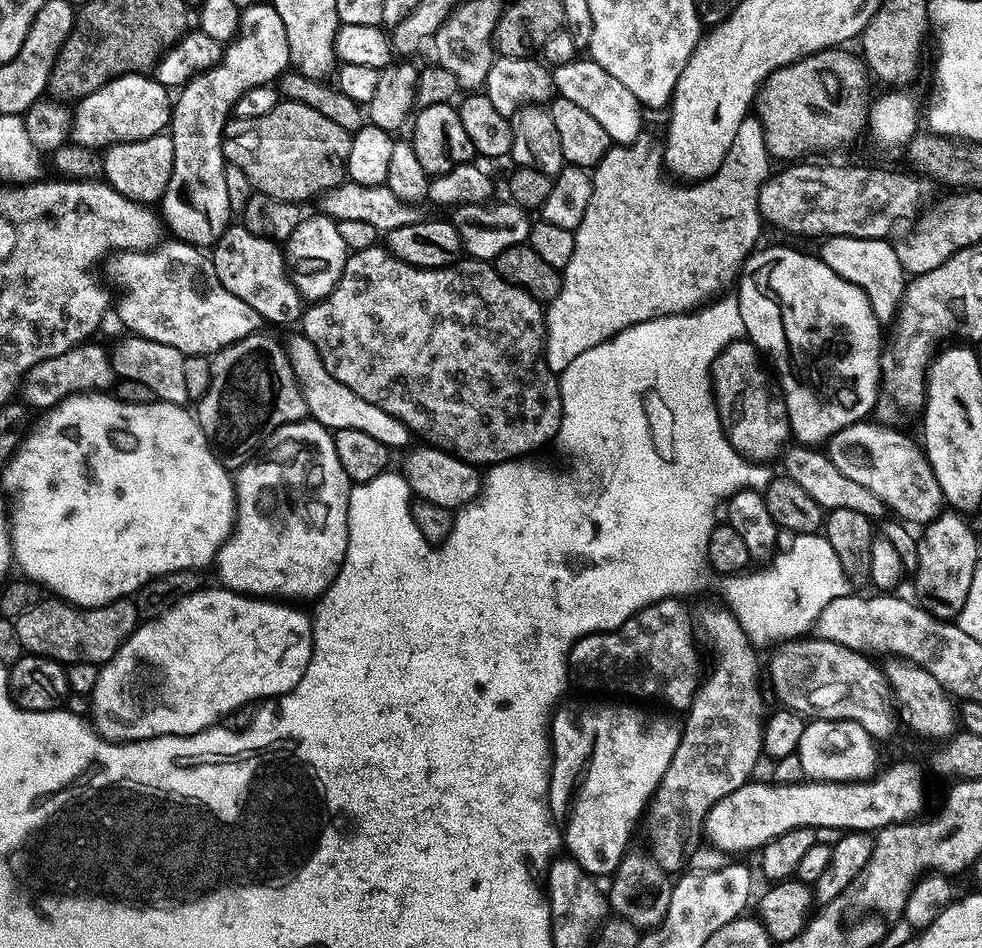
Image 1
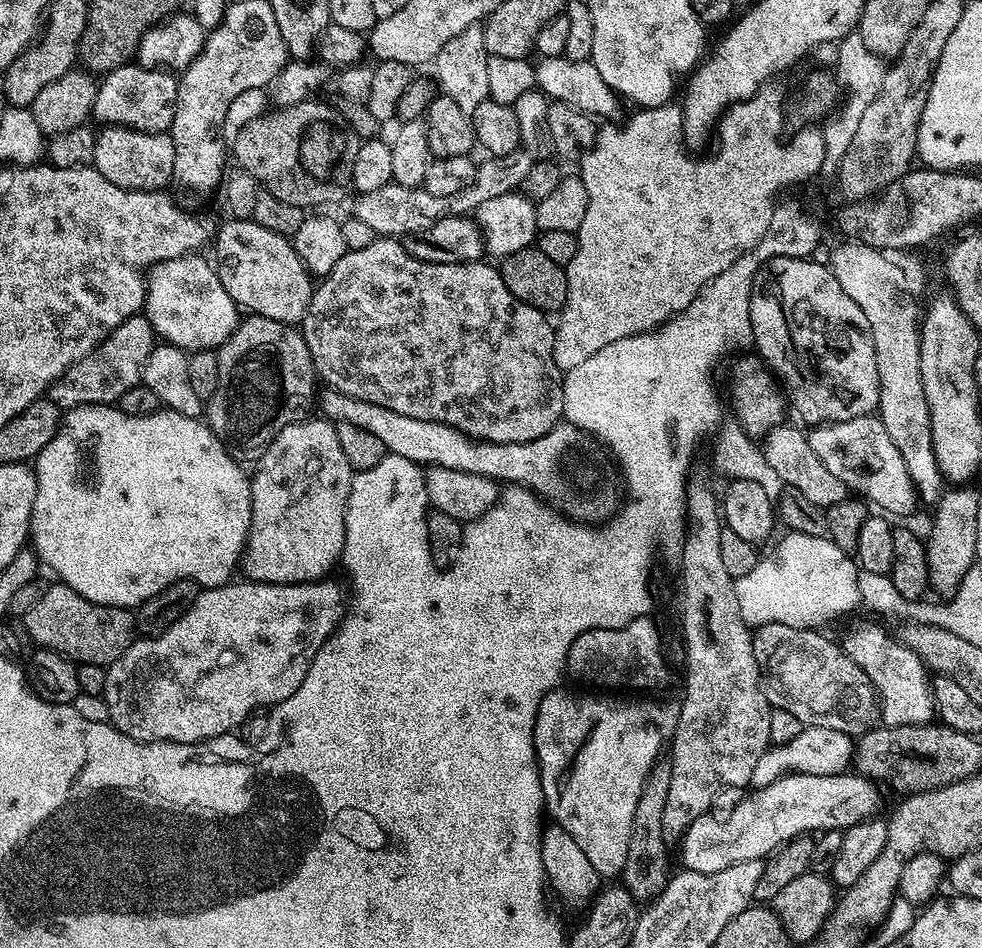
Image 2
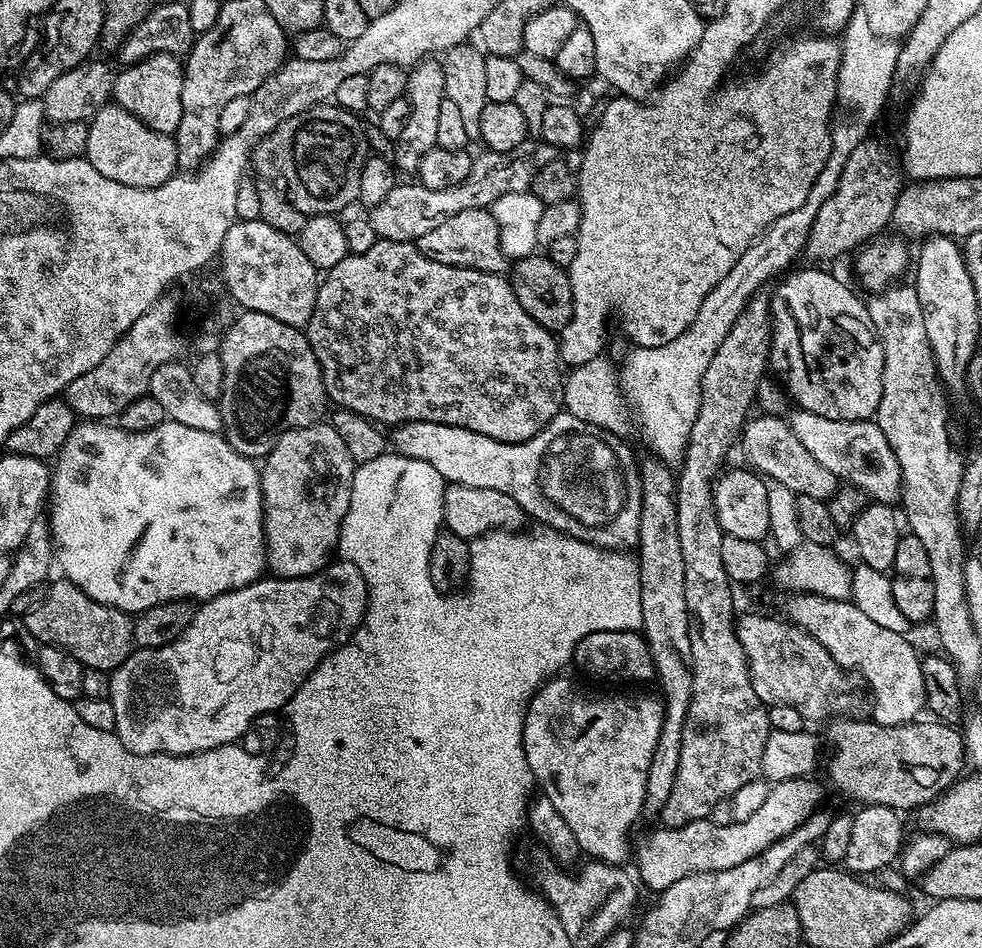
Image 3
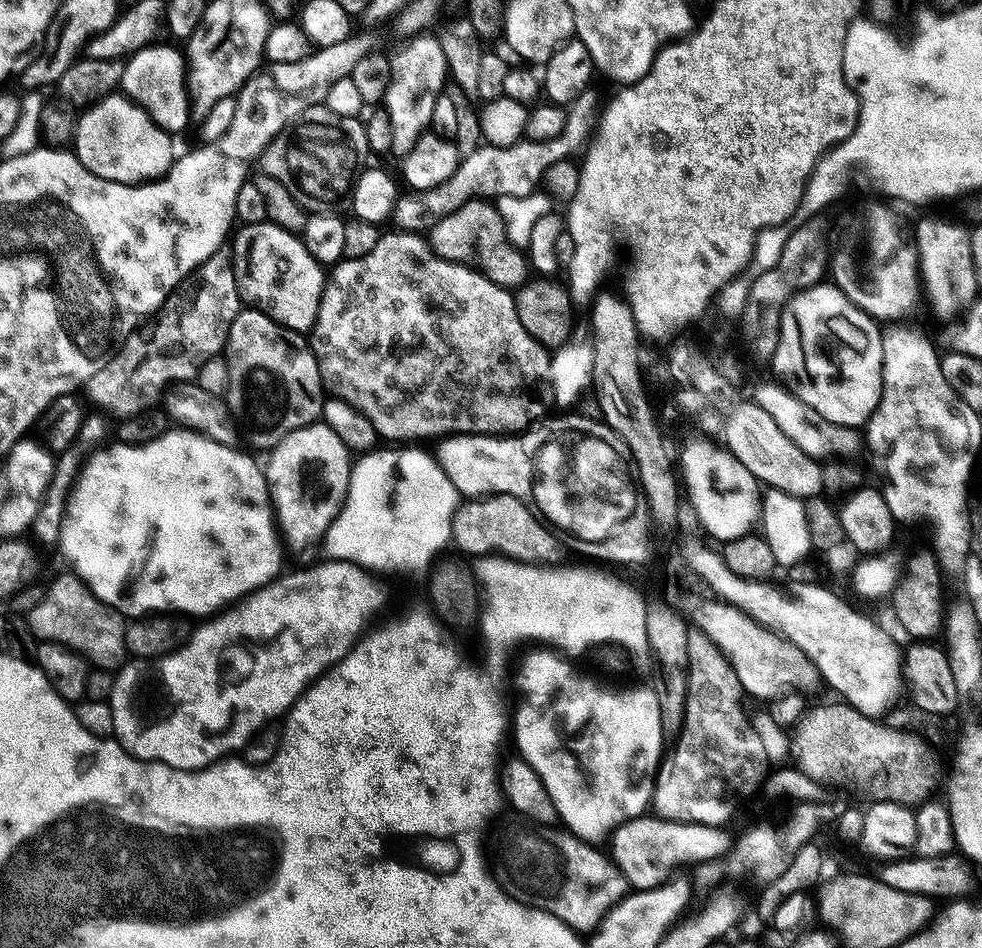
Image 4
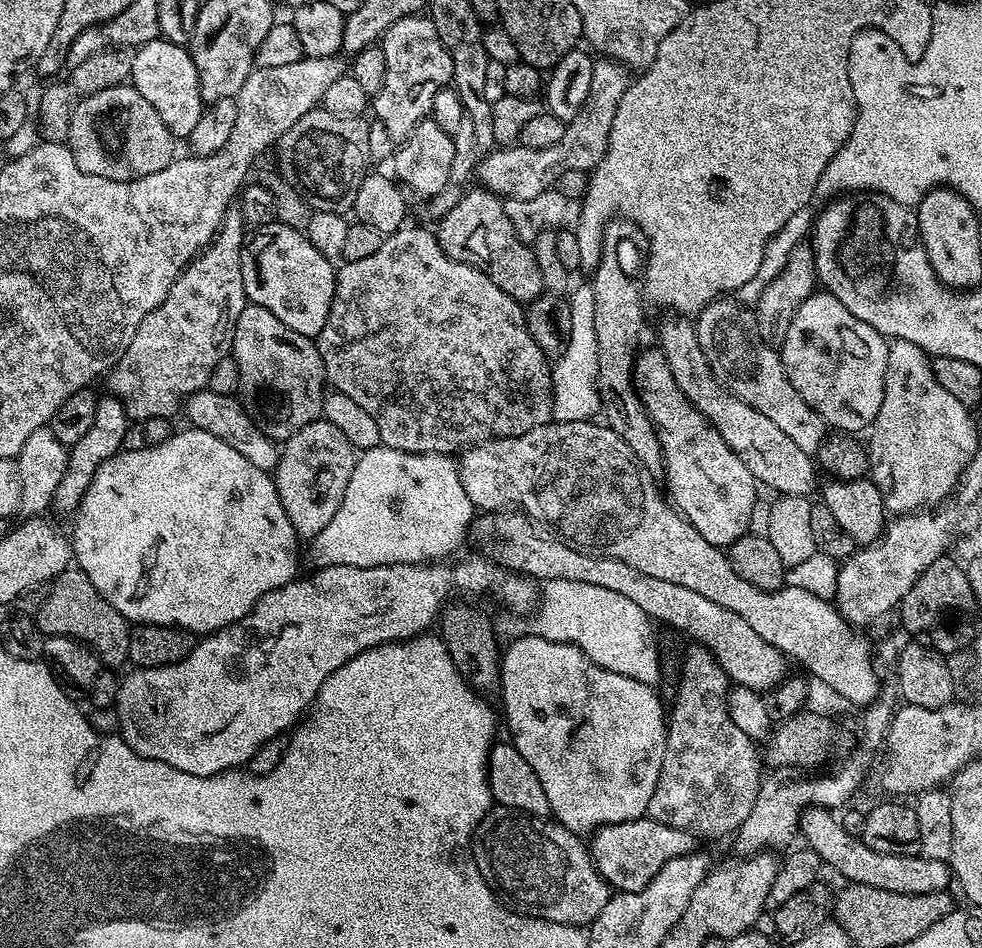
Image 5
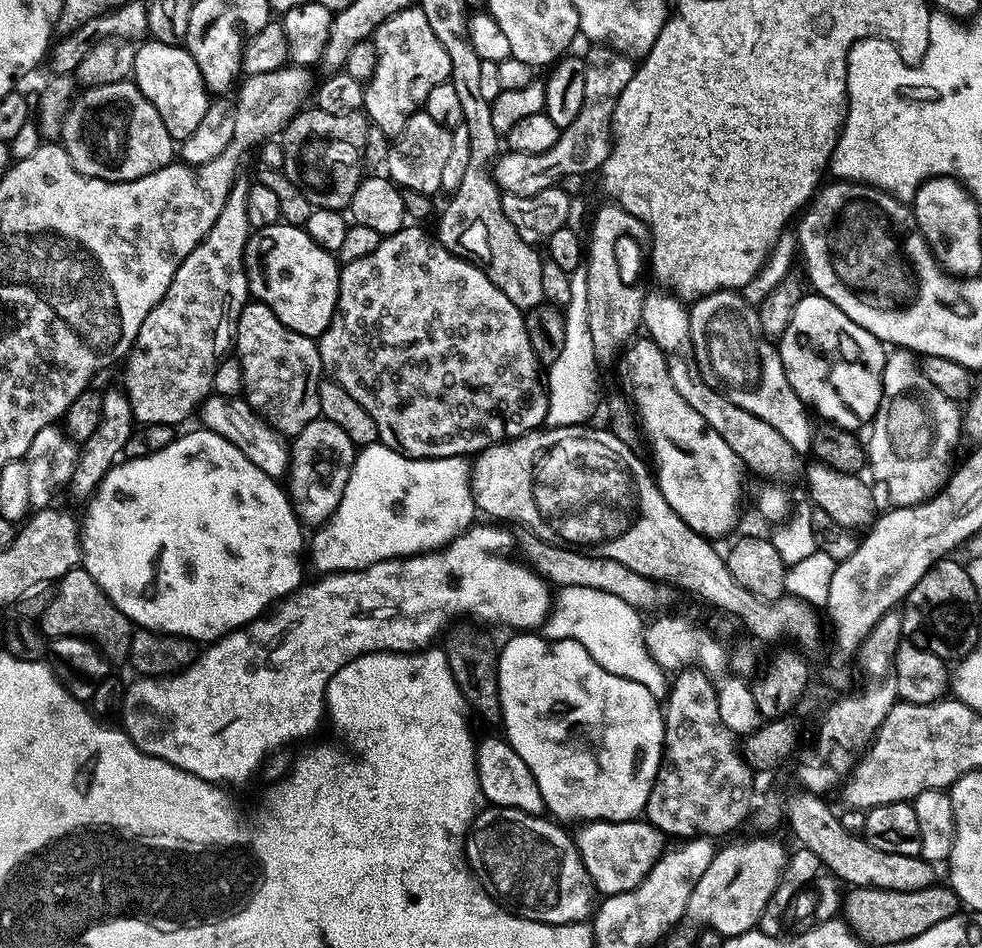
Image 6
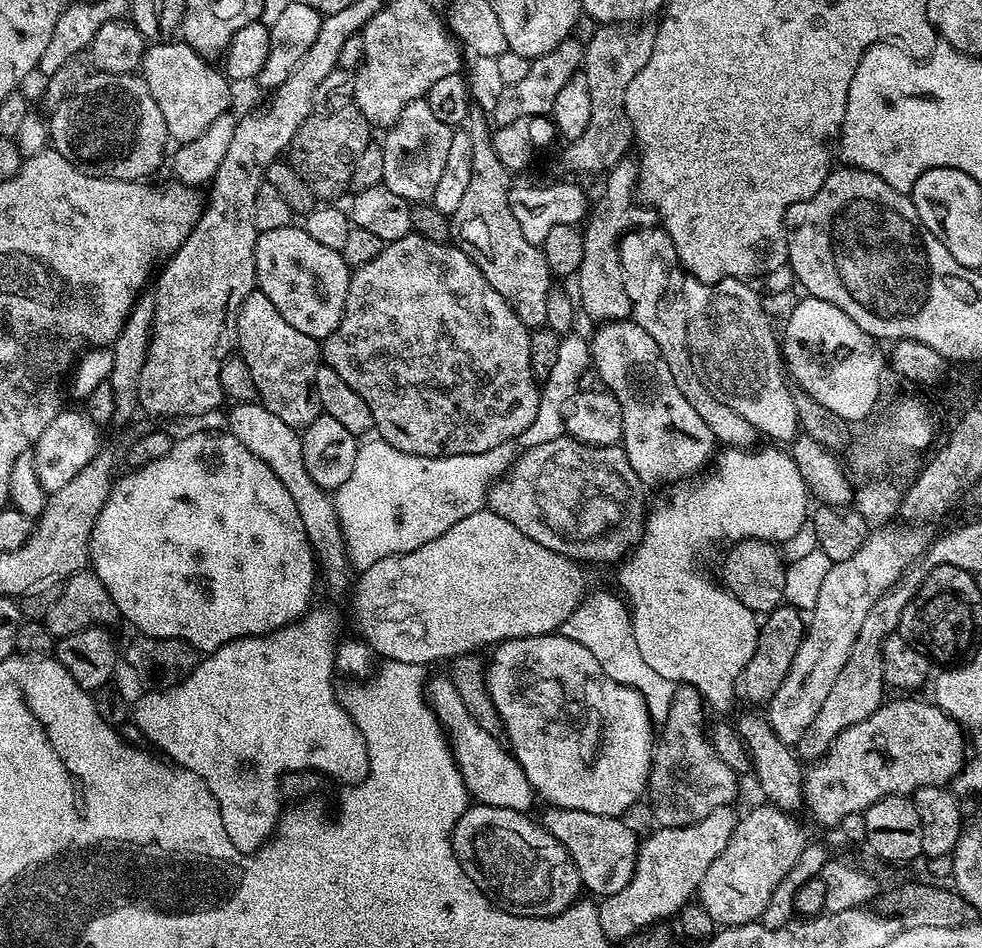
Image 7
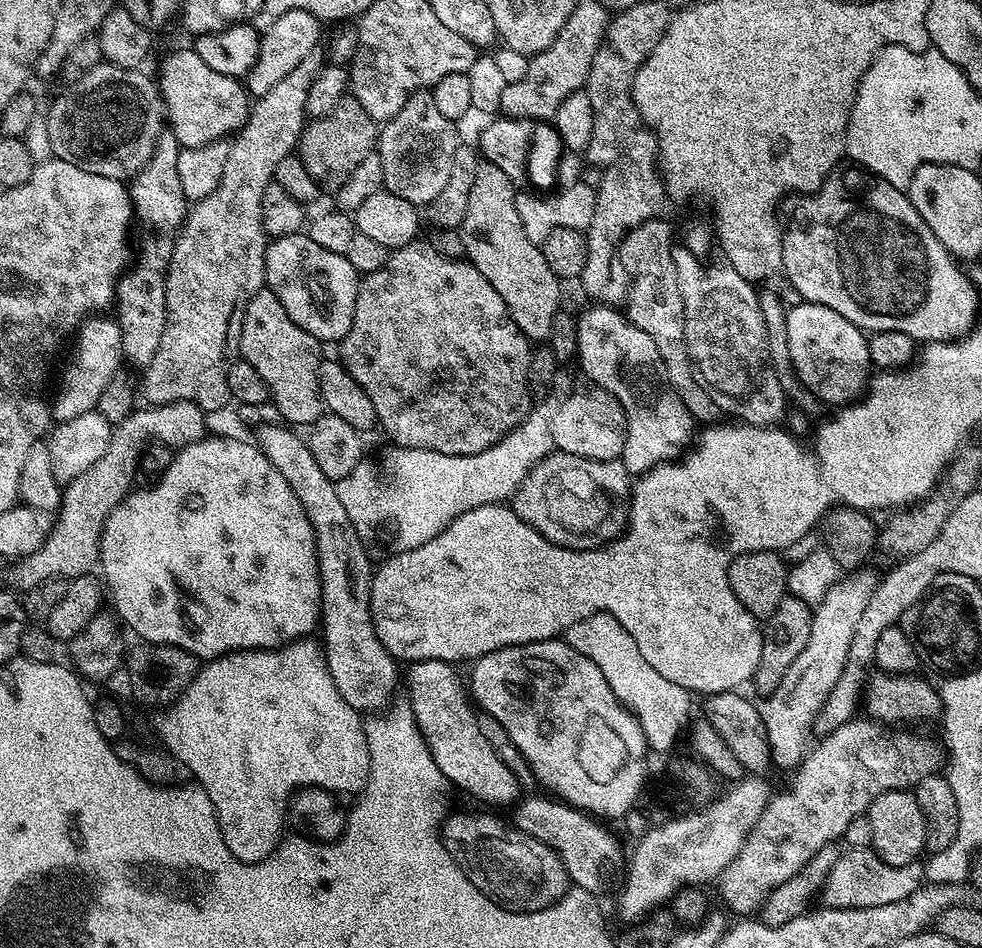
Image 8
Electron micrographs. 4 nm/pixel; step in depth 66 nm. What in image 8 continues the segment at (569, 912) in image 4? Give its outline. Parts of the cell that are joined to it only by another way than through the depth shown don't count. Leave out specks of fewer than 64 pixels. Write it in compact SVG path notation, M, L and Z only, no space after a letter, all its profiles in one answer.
M449 815L438 829L440 841L446 850L458 862L460 869L501 908L509 908L511 912L537 912L556 904L568 893L570 881L566 874L566 866L562 866L560 855L549 844L538 842L525 832L519 832L511 823L499 820L496 816L452 816Z

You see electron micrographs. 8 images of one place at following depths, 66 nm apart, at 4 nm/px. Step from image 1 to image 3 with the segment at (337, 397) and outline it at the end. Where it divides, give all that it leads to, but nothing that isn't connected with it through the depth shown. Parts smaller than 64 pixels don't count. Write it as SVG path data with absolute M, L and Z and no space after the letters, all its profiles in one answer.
M561 410L534 438L517 444L498 442L474 434L474 430L438 422L406 422L395 425L390 432L391 447L393 444L399 455L430 462L448 484L502 490L502 494L510 494L510 498L544 528L564 532L600 548L628 550L640 538L640 464L620 439L617 433L594 426L567 410Z

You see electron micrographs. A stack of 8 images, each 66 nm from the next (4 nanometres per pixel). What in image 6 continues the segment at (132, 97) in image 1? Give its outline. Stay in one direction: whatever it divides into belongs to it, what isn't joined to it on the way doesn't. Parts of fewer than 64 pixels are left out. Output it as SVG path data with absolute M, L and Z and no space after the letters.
M147 40L137 47L131 79L138 90L142 90L150 106L158 110L173 141L179 142L194 134L198 122L202 122L210 103L210 91L198 70L198 62L194 62L187 48L176 42L163 44L160 40Z

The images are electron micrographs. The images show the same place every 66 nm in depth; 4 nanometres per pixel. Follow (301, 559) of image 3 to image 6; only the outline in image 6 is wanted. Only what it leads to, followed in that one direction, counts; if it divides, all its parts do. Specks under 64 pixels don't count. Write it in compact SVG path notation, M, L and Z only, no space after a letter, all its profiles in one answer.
M326 419L315 420L294 437L290 444L290 465L287 477L292 480L290 499L296 515L305 525L320 526L327 521L338 506L356 461L358 448L346 434Z

